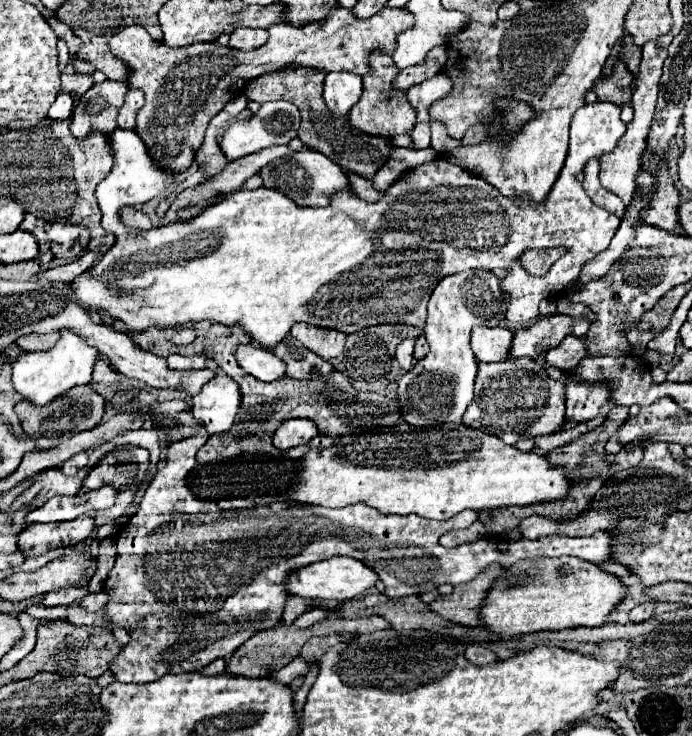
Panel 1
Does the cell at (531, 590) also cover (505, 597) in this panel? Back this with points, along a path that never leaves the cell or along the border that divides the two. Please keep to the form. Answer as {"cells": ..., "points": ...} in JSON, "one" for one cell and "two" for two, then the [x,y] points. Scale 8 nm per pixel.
{"cells":"one","points":[[518,594]]}

